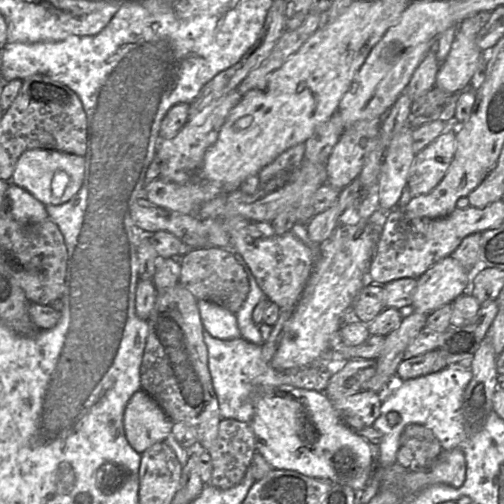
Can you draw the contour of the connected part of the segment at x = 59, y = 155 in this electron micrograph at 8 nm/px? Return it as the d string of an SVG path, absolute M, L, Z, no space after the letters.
M31 149L19 157L11 182L24 188L45 206L59 205L74 197L81 188L85 172L84 156L51 149Z

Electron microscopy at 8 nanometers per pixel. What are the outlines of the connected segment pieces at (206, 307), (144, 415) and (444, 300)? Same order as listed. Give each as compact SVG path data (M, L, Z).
M199 300L198 309L205 331L220 340L241 338L236 314L212 302Z
M138 390L123 412L123 428L130 446L140 455L172 432L173 421L145 391Z
M451 255L426 270L417 278L411 309L430 314L445 304L452 303L470 287L468 269Z

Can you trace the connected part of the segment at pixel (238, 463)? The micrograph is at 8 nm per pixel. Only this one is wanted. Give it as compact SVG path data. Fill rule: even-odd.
M222 419L209 451L212 477L208 484L226 490L238 485L256 453L255 436L250 423Z

